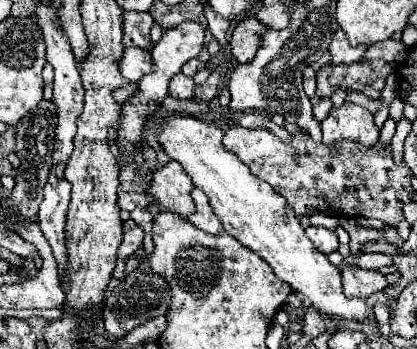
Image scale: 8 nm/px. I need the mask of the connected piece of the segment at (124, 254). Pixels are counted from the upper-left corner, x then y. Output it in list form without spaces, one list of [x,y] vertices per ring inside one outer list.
[[[137,225],[137,227],[133,227],[131,231],[125,231],[123,233],[123,243],[119,245],[119,253],[117,253],[117,257],[119,259],[129,259],[139,247],[141,247],[141,243],[143,243],[143,229]]]

